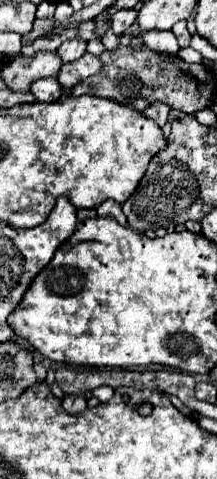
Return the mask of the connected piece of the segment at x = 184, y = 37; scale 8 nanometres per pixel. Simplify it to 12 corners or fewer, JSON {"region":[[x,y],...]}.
{"region":[[186,21],[176,23],[172,33],[180,47],[190,45],[190,33]]}

